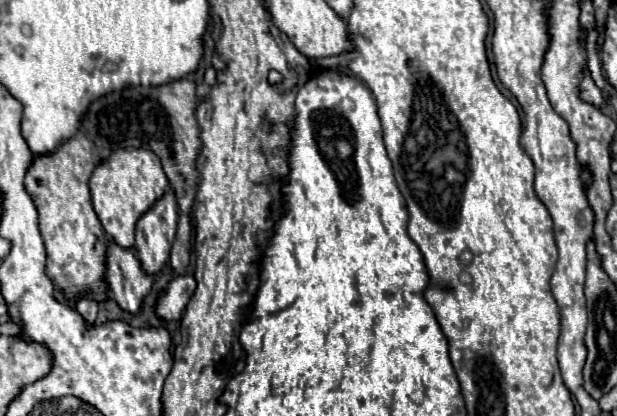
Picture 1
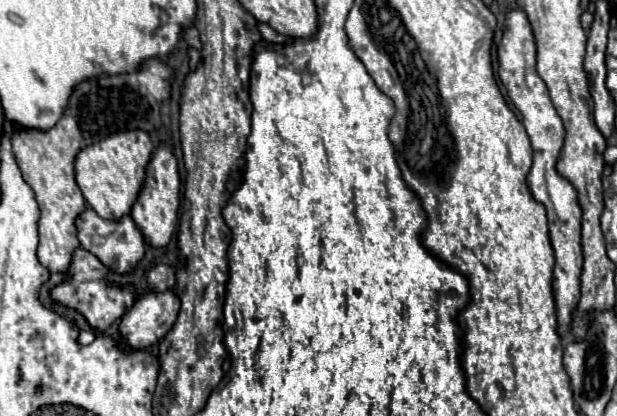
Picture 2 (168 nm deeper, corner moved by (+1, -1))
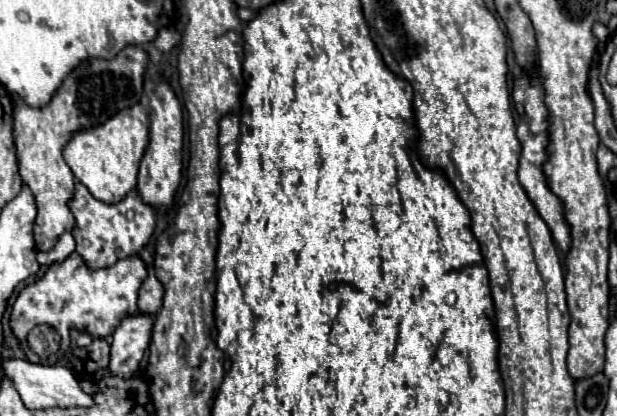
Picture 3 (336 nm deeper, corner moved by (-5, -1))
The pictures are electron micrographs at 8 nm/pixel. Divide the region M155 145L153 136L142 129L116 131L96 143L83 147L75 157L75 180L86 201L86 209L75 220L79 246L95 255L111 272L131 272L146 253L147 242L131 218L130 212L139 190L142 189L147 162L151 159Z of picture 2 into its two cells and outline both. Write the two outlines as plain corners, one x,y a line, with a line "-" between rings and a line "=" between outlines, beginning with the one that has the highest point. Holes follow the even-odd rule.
131,129
111,132
109,136
80,149
74,162
75,180
85,198
86,206
93,208
99,217
112,221
130,214
139,190
142,189
147,162
151,159
155,145
153,136
150,136
148,132
142,129
=
90,206
76,217
77,238
81,249
91,252
112,272
126,274
131,272
146,253
146,240
131,214
123,215
117,221
99,217

